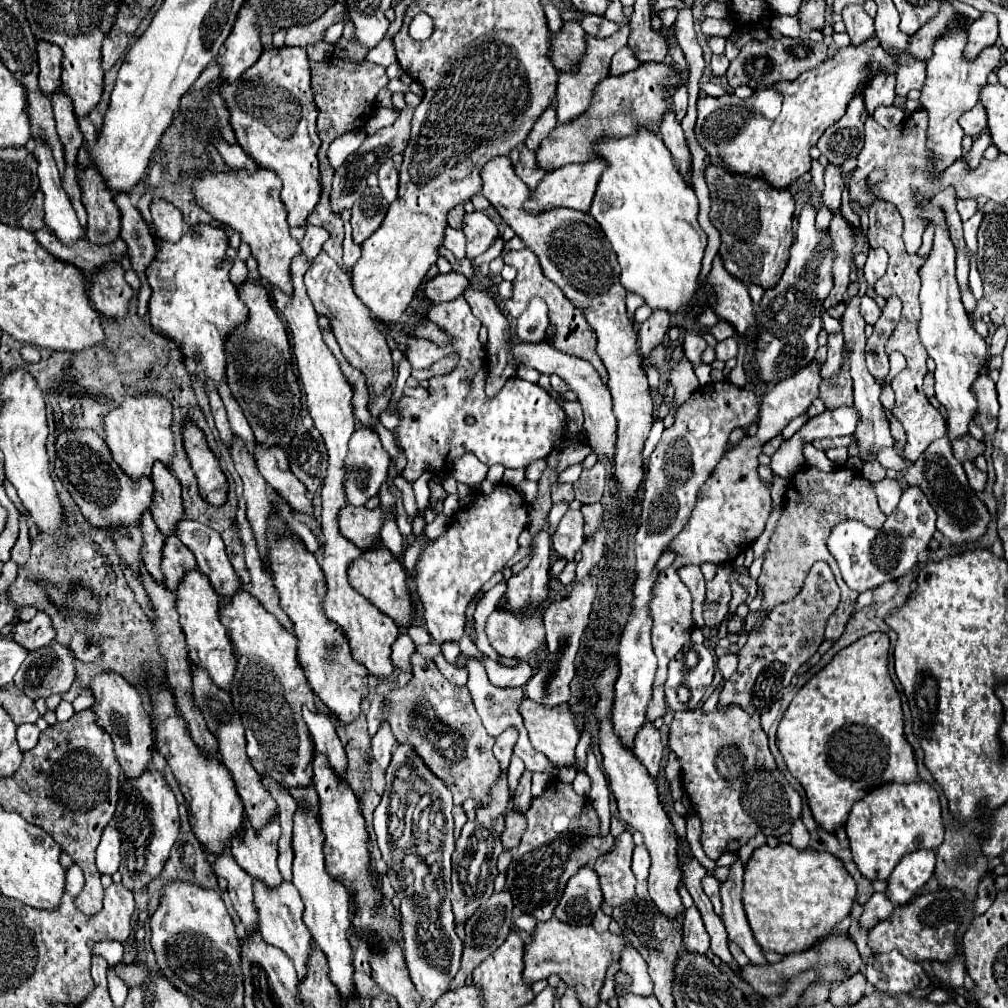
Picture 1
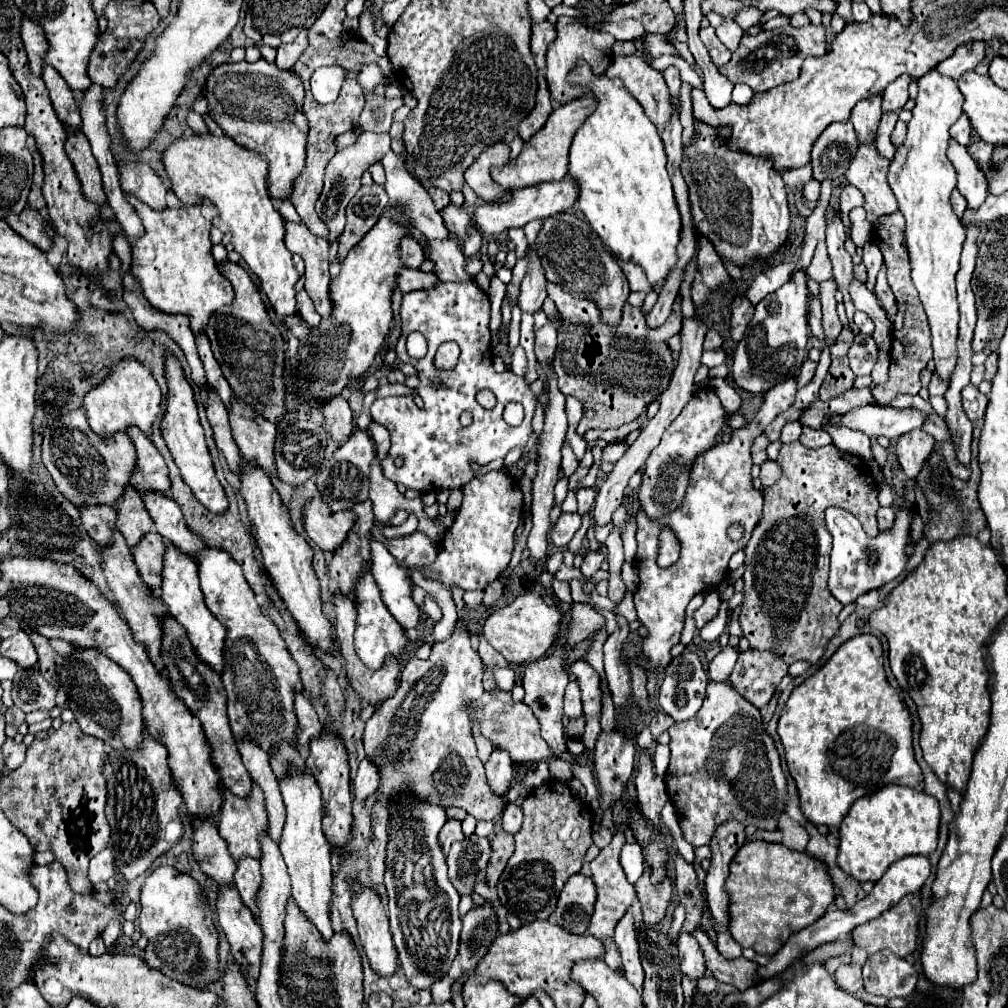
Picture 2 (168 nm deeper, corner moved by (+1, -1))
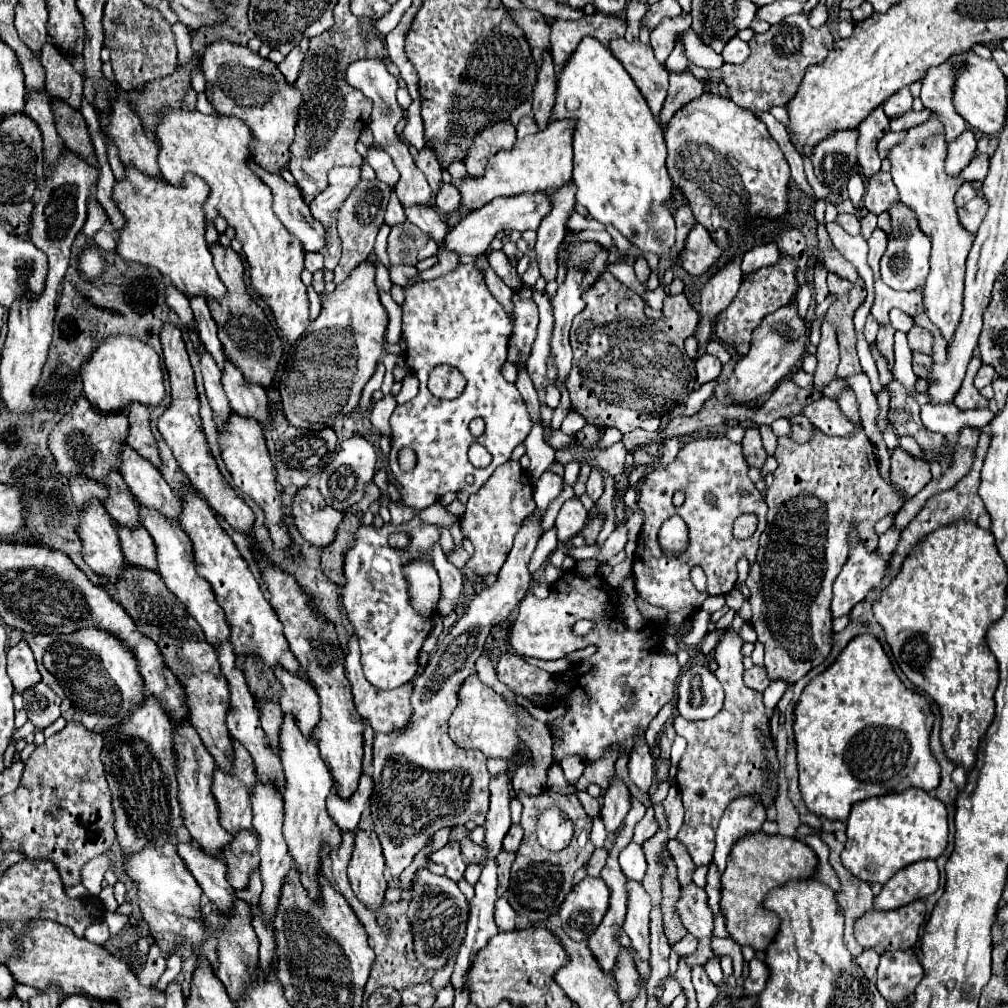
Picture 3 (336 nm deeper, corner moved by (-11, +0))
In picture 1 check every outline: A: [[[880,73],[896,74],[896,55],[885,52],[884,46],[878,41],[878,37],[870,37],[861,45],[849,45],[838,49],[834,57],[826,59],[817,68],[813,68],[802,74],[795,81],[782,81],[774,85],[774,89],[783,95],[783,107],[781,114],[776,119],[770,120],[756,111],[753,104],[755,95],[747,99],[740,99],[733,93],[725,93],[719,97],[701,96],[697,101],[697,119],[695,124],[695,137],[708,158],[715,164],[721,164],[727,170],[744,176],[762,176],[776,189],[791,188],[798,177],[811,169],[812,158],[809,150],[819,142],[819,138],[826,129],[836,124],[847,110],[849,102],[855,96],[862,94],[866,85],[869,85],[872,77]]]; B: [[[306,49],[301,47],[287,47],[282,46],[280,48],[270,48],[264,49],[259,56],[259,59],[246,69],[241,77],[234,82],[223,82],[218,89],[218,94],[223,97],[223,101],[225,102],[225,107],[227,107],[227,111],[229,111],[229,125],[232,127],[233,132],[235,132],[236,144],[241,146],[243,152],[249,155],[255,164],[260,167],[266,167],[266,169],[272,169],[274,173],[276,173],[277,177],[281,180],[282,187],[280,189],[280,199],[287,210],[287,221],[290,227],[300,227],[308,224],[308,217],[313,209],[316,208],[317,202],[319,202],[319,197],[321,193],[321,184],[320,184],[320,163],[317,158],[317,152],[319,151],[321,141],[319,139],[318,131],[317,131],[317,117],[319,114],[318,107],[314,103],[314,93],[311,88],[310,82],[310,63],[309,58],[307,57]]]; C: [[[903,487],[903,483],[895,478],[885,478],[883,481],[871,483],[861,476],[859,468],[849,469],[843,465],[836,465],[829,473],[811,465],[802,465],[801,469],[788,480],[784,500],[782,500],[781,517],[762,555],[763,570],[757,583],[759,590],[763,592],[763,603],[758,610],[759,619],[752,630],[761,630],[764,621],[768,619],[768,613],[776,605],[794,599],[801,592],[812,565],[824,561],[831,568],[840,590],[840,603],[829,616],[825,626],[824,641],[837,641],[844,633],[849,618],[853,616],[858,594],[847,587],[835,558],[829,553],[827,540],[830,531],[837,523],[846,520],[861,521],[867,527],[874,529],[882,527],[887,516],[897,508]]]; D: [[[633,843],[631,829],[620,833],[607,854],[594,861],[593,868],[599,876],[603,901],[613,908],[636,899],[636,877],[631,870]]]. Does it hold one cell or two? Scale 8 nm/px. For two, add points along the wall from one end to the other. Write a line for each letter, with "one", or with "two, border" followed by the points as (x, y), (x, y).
A: one
B: one
C: two, border (872, 483), (871, 486), (877, 497), (878, 507), (886, 516)
D: one

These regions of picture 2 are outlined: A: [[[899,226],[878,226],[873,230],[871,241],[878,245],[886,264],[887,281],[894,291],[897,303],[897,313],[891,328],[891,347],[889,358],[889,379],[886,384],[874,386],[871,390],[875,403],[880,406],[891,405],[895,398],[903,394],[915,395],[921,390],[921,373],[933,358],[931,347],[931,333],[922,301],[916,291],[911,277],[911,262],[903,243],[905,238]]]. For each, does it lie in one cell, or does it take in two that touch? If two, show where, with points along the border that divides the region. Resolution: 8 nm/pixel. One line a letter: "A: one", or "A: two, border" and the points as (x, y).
A: one

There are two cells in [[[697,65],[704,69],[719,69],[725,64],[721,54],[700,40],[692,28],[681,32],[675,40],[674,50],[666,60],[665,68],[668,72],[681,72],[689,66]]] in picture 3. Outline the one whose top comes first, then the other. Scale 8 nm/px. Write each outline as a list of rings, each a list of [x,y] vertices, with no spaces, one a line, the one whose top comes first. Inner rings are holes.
[[[692,28],[681,32],[680,34],[685,47],[685,55],[689,64],[697,65],[704,69],[719,69],[725,64],[721,54],[715,53],[712,48],[700,40],[697,33]]]
[[[677,36],[675,40],[674,50],[666,60],[665,68],[668,72],[681,72],[689,66],[689,62],[685,55],[685,47],[681,36]]]

